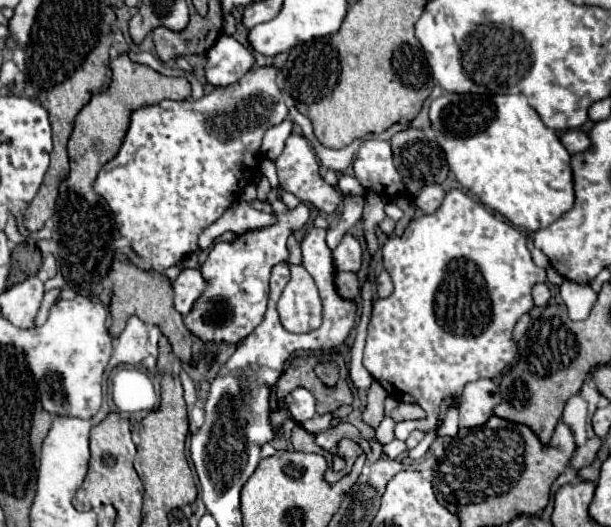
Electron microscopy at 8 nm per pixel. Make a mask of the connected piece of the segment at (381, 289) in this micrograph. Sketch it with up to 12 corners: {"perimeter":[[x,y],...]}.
{"perimeter":[[386,270],[376,278],[376,292],[380,298],[392,294],[392,280]]}

